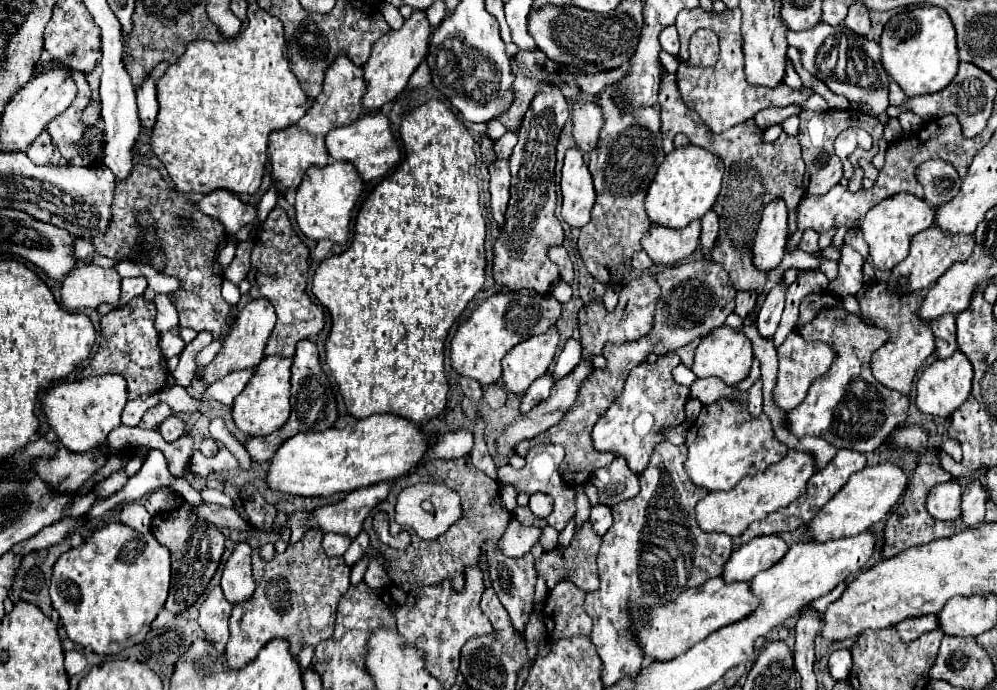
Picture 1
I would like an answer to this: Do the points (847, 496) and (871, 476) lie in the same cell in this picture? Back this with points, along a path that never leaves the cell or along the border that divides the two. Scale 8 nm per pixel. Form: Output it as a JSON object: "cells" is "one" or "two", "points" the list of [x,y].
{"cells":"one","points":[[857,482]]}

